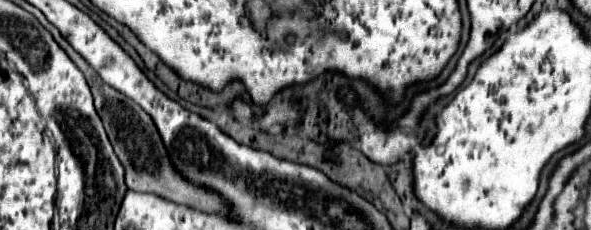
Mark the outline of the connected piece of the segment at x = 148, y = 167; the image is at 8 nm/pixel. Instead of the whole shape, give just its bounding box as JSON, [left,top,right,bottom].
[39,16,229,214]

